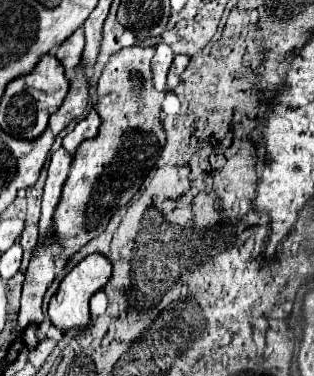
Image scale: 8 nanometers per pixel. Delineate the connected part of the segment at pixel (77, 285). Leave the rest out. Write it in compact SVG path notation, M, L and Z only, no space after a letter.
M89 254L85 256L59 284L59 290L49 302L49 318L55 326L61 326L63 330L87 326L89 324L89 298L99 292L111 278L111 262L103 254Z

